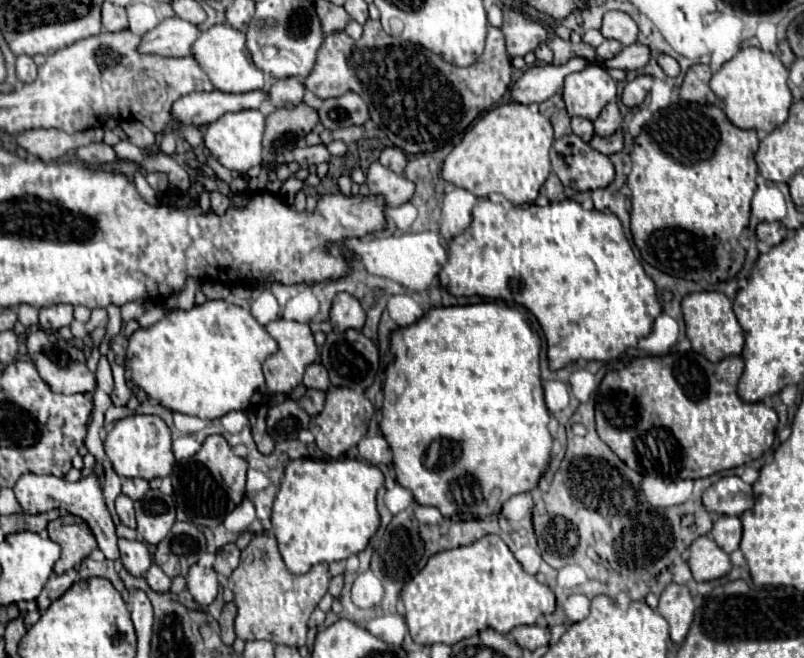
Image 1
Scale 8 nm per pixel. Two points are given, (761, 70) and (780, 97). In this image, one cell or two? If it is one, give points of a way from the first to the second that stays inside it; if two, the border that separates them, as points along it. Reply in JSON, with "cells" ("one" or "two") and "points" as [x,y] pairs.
{"cells":"one","points":[[763,88]]}

